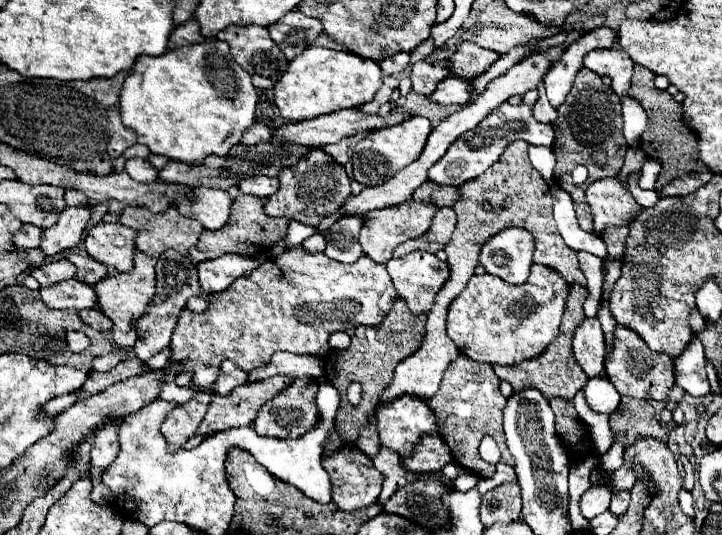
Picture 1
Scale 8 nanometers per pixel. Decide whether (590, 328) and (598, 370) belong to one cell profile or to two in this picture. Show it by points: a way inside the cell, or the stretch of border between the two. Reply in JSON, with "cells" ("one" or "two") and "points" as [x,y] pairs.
{"cells":"one","points":[[590,349]]}

